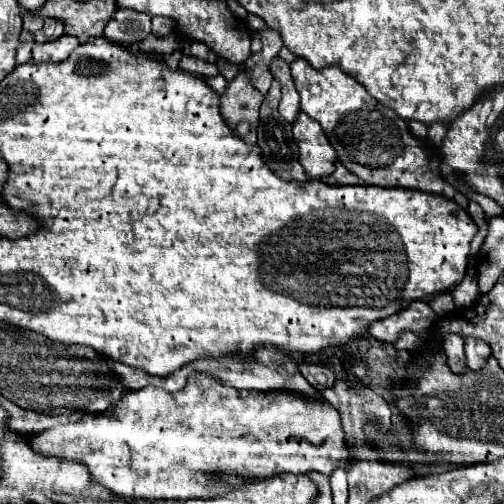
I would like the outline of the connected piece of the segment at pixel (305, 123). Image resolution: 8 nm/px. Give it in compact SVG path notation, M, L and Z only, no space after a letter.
M301 112L293 124L293 138L299 146L299 162L311 178L321 180L323 176L335 172L337 154L335 148L327 142L319 122L307 118L307 114Z

